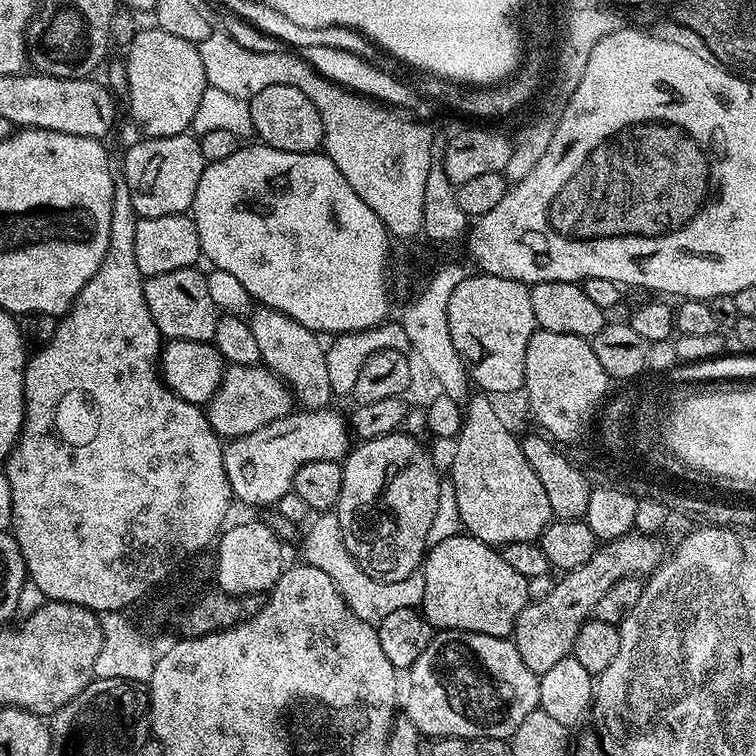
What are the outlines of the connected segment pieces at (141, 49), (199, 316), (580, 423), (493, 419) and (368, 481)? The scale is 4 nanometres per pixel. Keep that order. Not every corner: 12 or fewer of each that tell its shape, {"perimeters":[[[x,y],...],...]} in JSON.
{"perimeters":[[[149,26],[126,52],[145,139],[183,135],[207,88],[199,47]],[[199,267],[144,281],[168,340],[209,343],[218,309]],[[533,332],[523,390],[553,441],[587,434],[609,376],[585,337]],[[469,395],[450,482],[463,531],[539,541],[554,519],[517,433]],[[397,430],[342,461],[334,509],[375,580],[423,565],[442,477]]]}

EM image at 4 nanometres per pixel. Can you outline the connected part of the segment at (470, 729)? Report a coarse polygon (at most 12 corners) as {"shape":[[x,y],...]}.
{"shape":[[437,631],[407,669],[424,738],[508,740],[539,675],[502,636]]}

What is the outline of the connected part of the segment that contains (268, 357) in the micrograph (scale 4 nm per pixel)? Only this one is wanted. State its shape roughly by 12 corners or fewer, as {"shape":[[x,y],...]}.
{"shape":[[263,306],[249,315],[263,365],[303,409],[334,395],[319,335]]}

